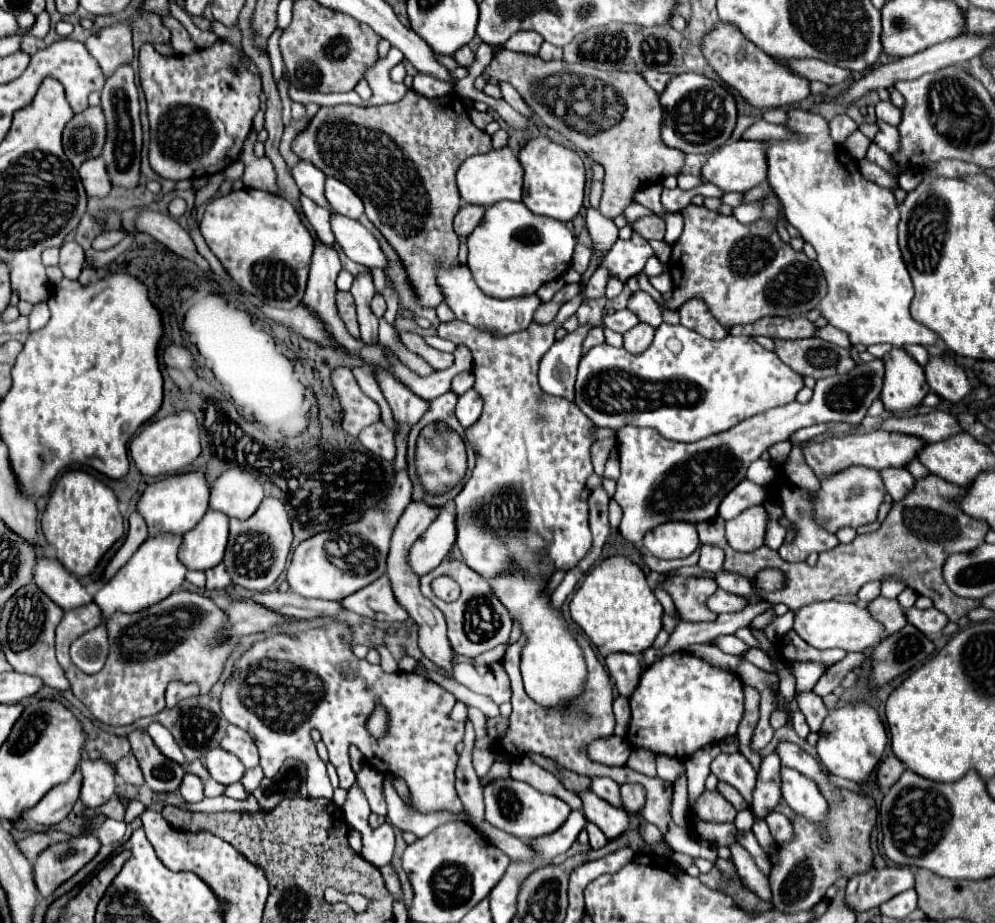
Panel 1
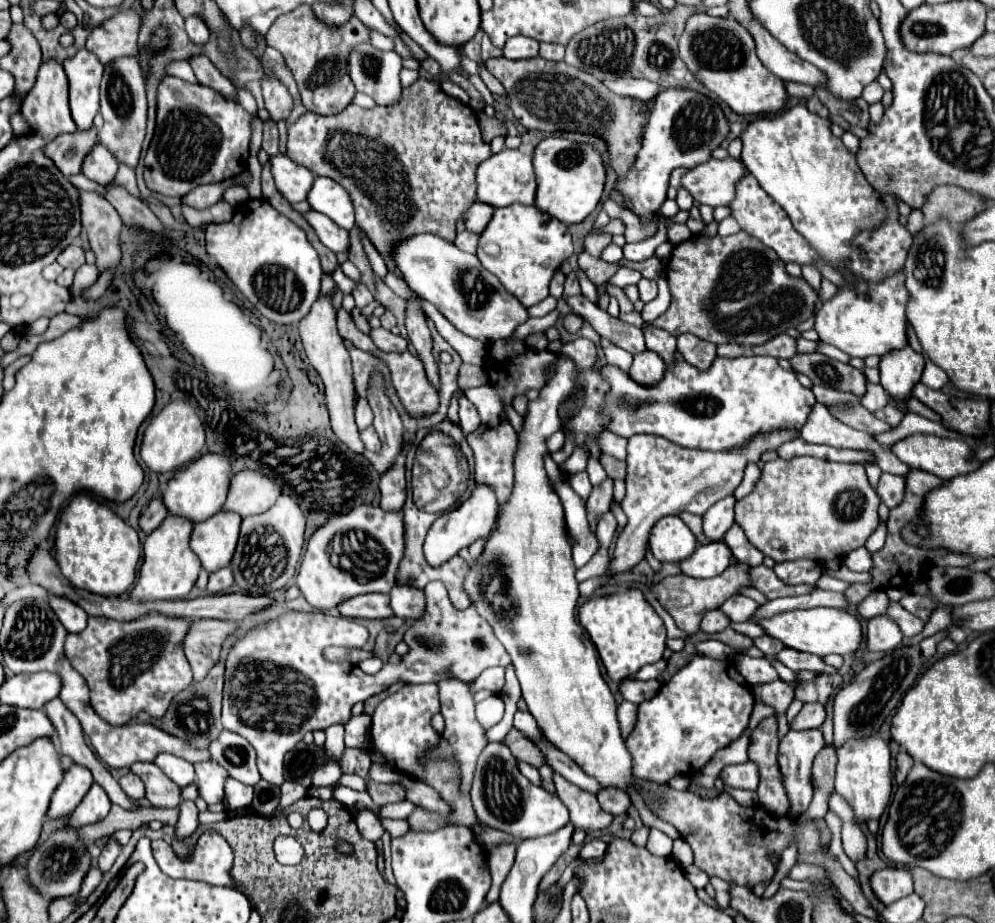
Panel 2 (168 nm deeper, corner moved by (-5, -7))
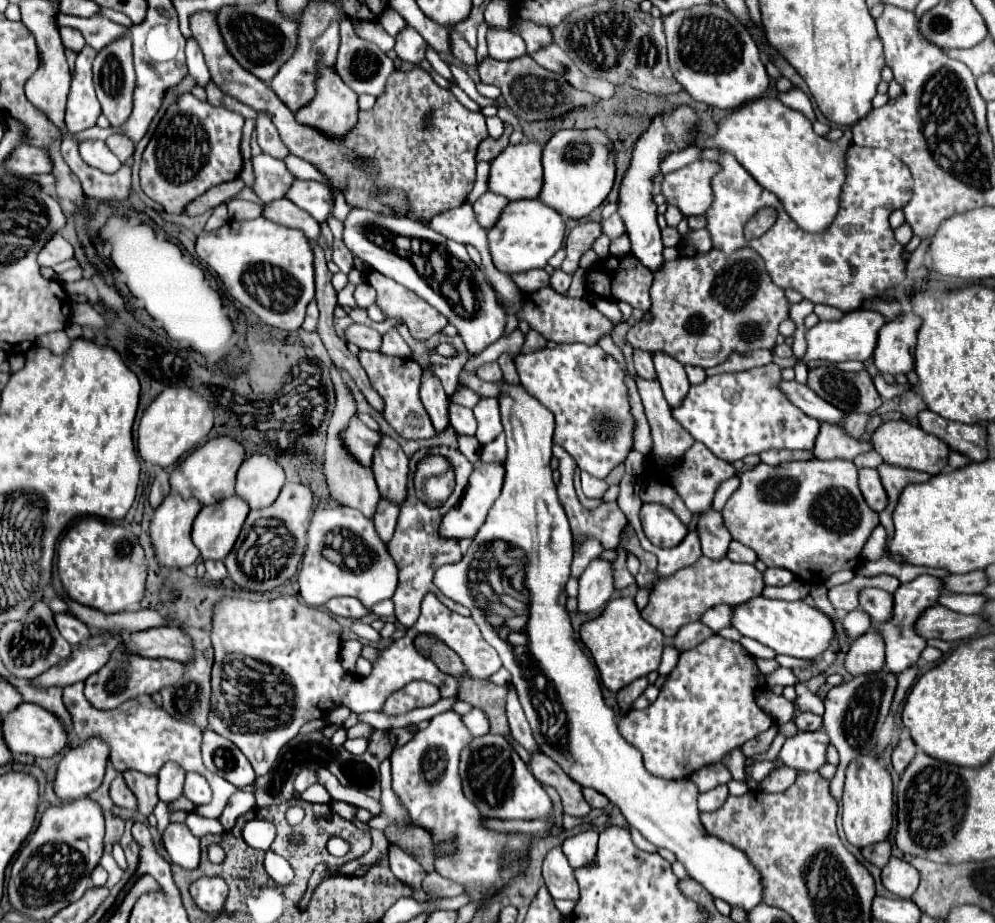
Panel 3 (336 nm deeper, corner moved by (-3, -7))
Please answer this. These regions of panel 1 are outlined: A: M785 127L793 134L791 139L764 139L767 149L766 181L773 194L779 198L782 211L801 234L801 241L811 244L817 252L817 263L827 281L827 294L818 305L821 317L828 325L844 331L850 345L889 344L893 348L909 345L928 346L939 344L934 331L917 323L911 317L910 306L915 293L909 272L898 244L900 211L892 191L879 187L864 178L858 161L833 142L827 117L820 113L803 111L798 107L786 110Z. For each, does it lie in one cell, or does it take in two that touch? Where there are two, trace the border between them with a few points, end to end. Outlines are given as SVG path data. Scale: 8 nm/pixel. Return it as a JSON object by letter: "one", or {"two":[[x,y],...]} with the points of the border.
{"A":"one"}

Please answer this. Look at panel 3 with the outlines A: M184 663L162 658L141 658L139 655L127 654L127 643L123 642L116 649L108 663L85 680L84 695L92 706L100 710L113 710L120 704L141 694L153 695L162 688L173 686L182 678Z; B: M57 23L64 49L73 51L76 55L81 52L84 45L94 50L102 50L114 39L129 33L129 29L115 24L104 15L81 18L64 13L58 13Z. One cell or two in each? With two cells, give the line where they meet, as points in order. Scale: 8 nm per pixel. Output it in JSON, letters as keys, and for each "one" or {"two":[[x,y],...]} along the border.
{"A":"one","B":{"two":[[59,27],[74,27],[79,31],[86,44]]}}

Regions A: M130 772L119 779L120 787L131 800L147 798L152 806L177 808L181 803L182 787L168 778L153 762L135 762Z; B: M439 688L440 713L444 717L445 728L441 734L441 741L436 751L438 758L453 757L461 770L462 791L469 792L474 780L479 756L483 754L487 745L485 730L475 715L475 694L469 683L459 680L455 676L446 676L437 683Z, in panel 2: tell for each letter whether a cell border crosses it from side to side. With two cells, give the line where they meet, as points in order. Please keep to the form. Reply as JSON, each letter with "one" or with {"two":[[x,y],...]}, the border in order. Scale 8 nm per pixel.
{"A":{"two":[[130,771],[143,783],[145,795]]},"B":"one"}

